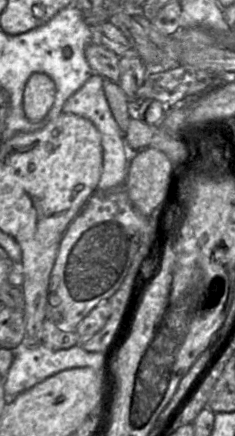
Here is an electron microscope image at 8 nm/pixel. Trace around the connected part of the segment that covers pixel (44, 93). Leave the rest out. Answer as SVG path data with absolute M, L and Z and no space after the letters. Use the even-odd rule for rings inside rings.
M35 72L26 82L23 109L31 122L42 120L52 108L56 97L56 85L45 73Z

